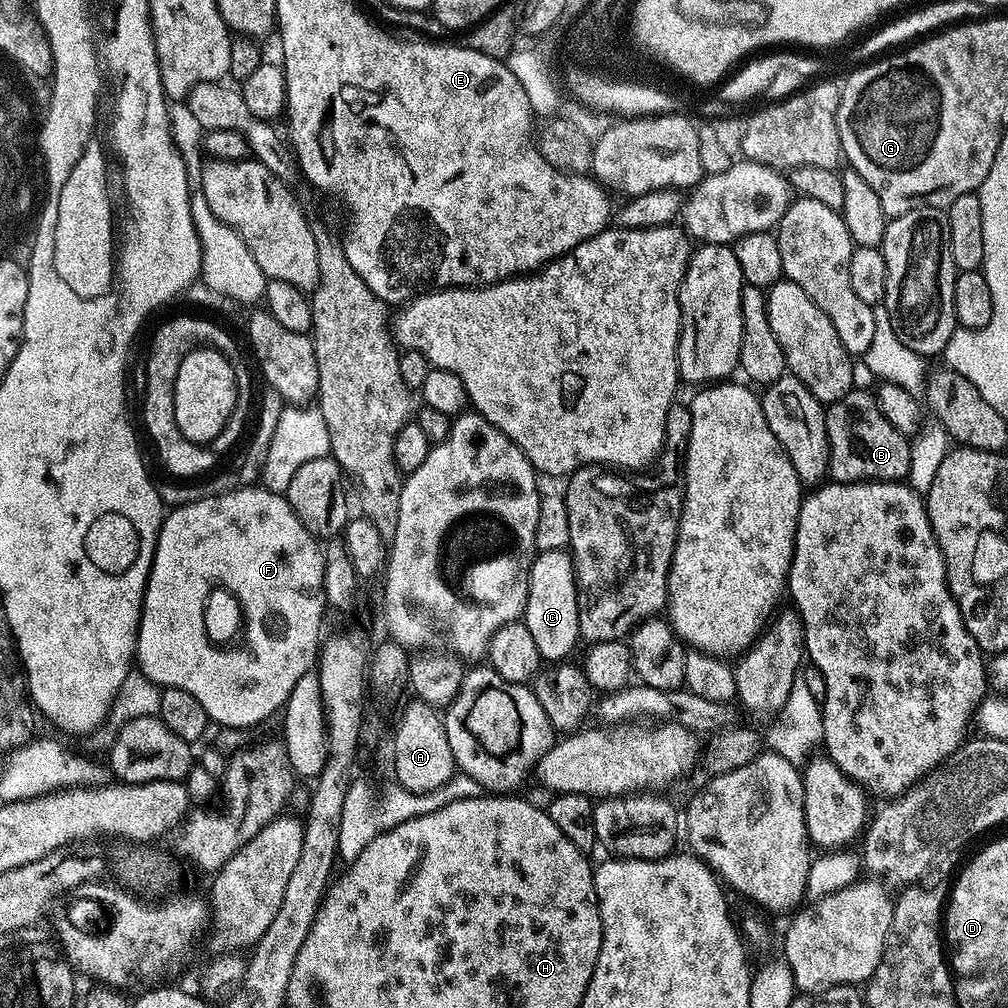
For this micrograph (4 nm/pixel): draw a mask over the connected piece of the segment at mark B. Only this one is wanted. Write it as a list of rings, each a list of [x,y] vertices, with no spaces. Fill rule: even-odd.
[[[853,390],[848,392],[846,398],[827,405],[824,417],[828,435],[828,476],[835,483],[851,484],[870,480],[900,482],[907,477],[910,470],[910,450],[912,449],[909,437],[905,433],[899,432],[894,426],[890,426],[890,422],[886,422],[886,414],[882,414],[876,397],[871,391]]]

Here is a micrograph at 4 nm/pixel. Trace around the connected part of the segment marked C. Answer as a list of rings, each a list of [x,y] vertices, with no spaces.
[[[550,550],[540,552],[533,559],[532,568],[528,572],[528,601],[524,607],[522,617],[524,623],[534,637],[538,645],[538,654],[544,662],[564,662],[569,659],[572,647],[576,640],[581,639],[580,627],[578,626],[578,598],[576,597],[576,572],[572,568],[572,557],[564,550]]]

